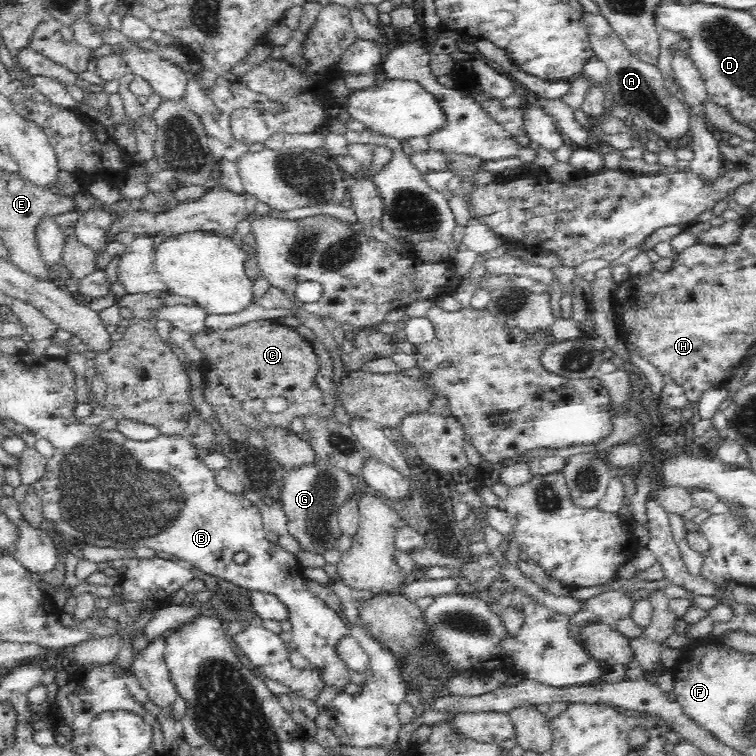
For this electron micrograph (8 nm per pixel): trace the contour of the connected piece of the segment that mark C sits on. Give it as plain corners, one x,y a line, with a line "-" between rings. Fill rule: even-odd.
276,321
248,322
233,330
210,330
205,328
199,334
191,337
195,346
207,359
204,362
202,385
199,396
212,407
219,425
230,439
235,442
248,442
247,435
251,431
262,432
262,427
274,424
280,427
290,427
296,417
304,418
312,413
318,415
334,415
335,399
332,392
324,392
314,387
314,376
320,370
319,359
313,345
295,329
280,325
-
270,396
280,396
287,400
287,407
279,413
270,413
264,408
264,403

